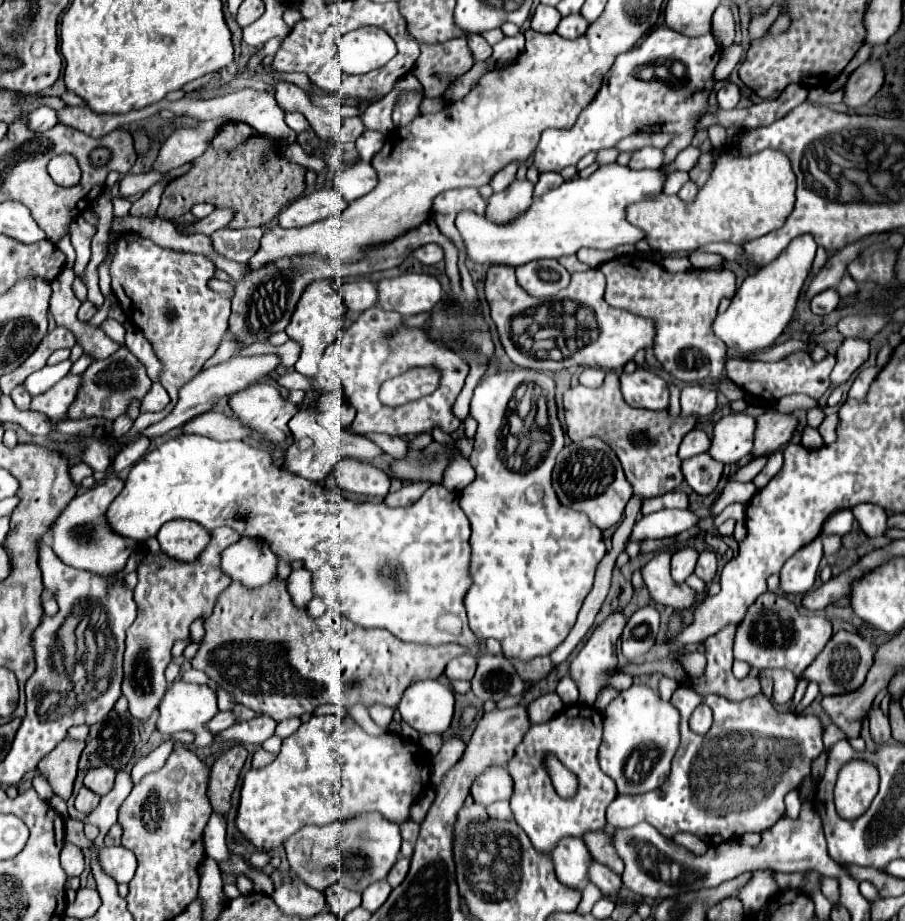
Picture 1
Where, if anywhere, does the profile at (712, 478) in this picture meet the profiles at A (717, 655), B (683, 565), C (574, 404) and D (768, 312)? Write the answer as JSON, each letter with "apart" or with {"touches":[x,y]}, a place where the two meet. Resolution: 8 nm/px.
{"A":"apart","B":"apart","C":{"touches":[681,470]},"D":"apart"}

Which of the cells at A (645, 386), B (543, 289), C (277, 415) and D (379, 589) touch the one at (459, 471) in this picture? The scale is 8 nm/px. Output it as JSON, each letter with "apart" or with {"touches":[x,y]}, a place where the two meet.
{"A":"apart","B":"apart","C":"apart","D":{"touches":[449,489]}}

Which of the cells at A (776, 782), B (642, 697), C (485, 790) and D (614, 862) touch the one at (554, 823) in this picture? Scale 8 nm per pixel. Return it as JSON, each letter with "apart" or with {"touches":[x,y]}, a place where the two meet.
{"A":{"touches":[606,809]},"B":{"touches":[598,757]},"C":{"touches":[513,782]},"D":{"touches":[592,831]}}

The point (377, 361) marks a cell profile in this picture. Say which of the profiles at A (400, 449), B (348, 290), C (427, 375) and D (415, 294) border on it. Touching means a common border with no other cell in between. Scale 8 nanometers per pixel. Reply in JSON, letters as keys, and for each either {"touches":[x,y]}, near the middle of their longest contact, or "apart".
{"A":{"touches":[386,434]},"B":{"touches":[369,308]},"C":{"touches":[406,372]},"D":{"touches":[392,310]}}

